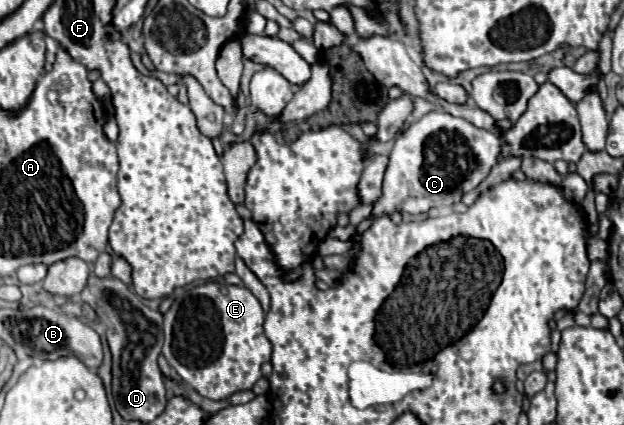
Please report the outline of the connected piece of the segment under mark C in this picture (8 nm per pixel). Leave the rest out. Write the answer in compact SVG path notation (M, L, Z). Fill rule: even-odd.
M430 111L412 123L396 139L382 185L382 197L374 203L374 215L406 211L410 215L428 213L432 207L460 203L466 193L476 189L500 159L500 137L474 127L462 117L446 111Z

